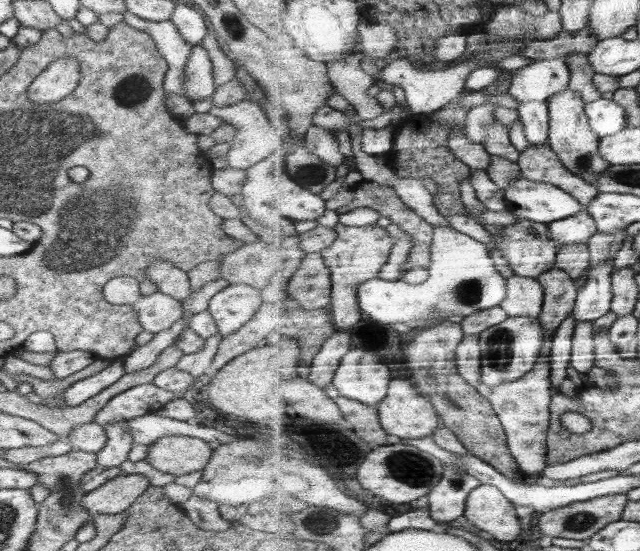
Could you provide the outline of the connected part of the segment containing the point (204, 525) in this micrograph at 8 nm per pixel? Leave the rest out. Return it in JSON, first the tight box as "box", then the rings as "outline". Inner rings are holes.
{"box":[181,493,232,532],"outline":[[[195,493],[182,504],[181,509],[191,522],[201,530],[211,532],[227,532],[232,522],[223,520],[219,515],[218,504],[212,500],[200,497]]]}

